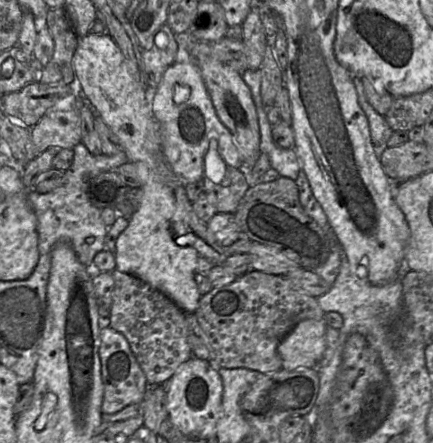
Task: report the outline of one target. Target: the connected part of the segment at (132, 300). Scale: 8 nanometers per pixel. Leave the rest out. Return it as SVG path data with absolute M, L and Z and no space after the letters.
M114 269L115 282L109 326L127 339L148 387L165 385L181 364L193 355L183 313L166 295L136 276Z

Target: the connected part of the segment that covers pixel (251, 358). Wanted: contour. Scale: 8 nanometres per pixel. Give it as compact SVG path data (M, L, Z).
M256 270L201 296L194 314L210 344L209 362L214 368L246 368L262 374L282 370L278 346L298 323L325 316L315 297L293 289L286 278Z

